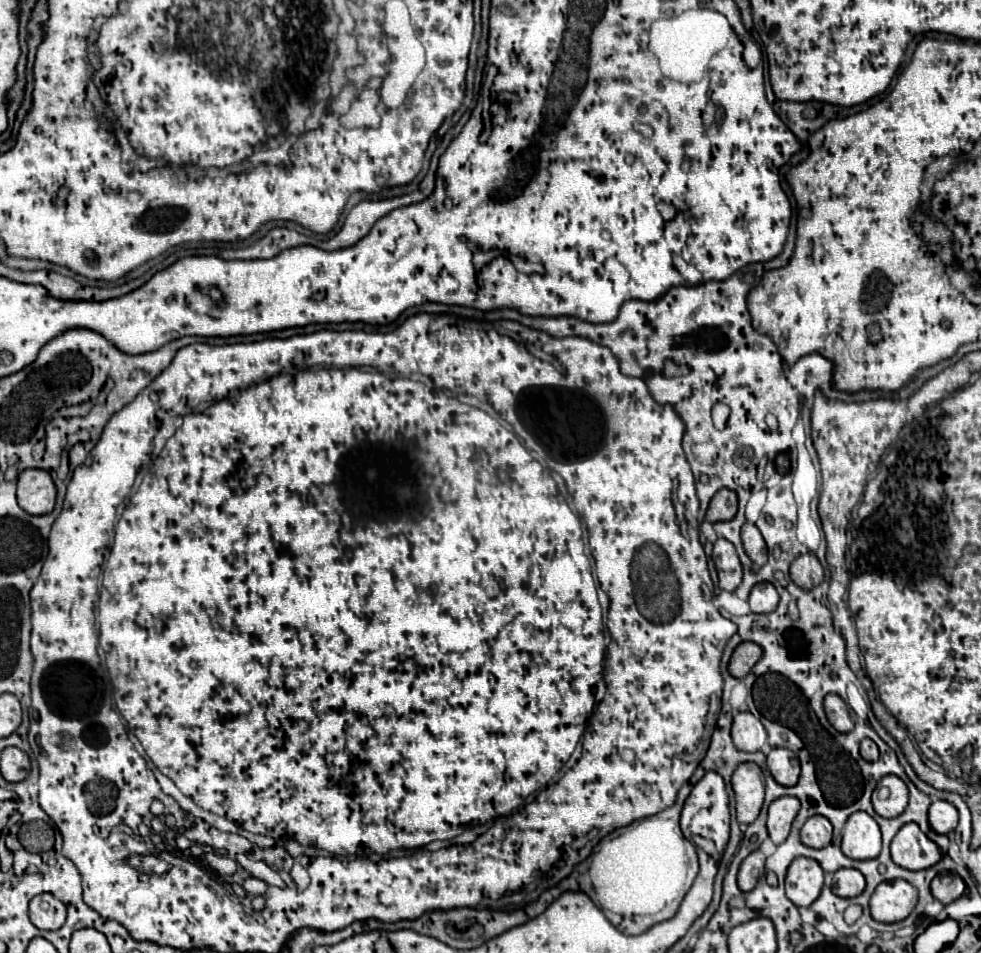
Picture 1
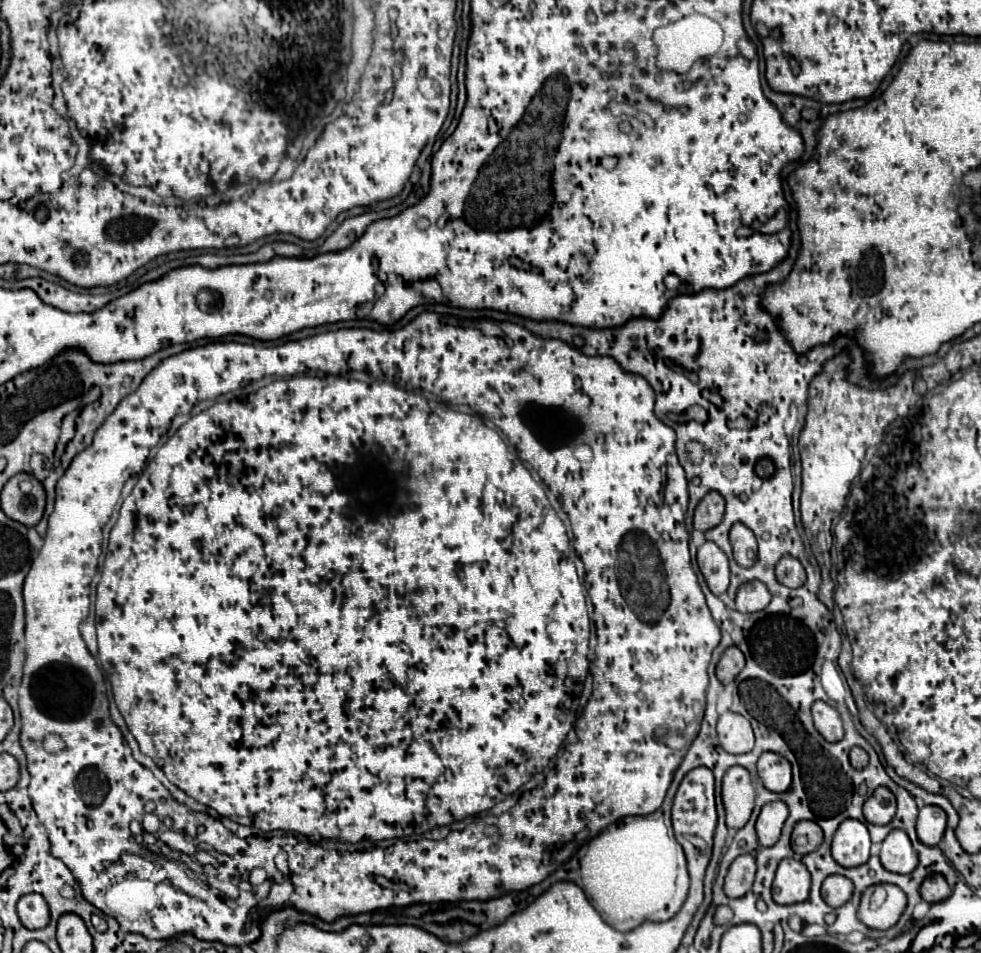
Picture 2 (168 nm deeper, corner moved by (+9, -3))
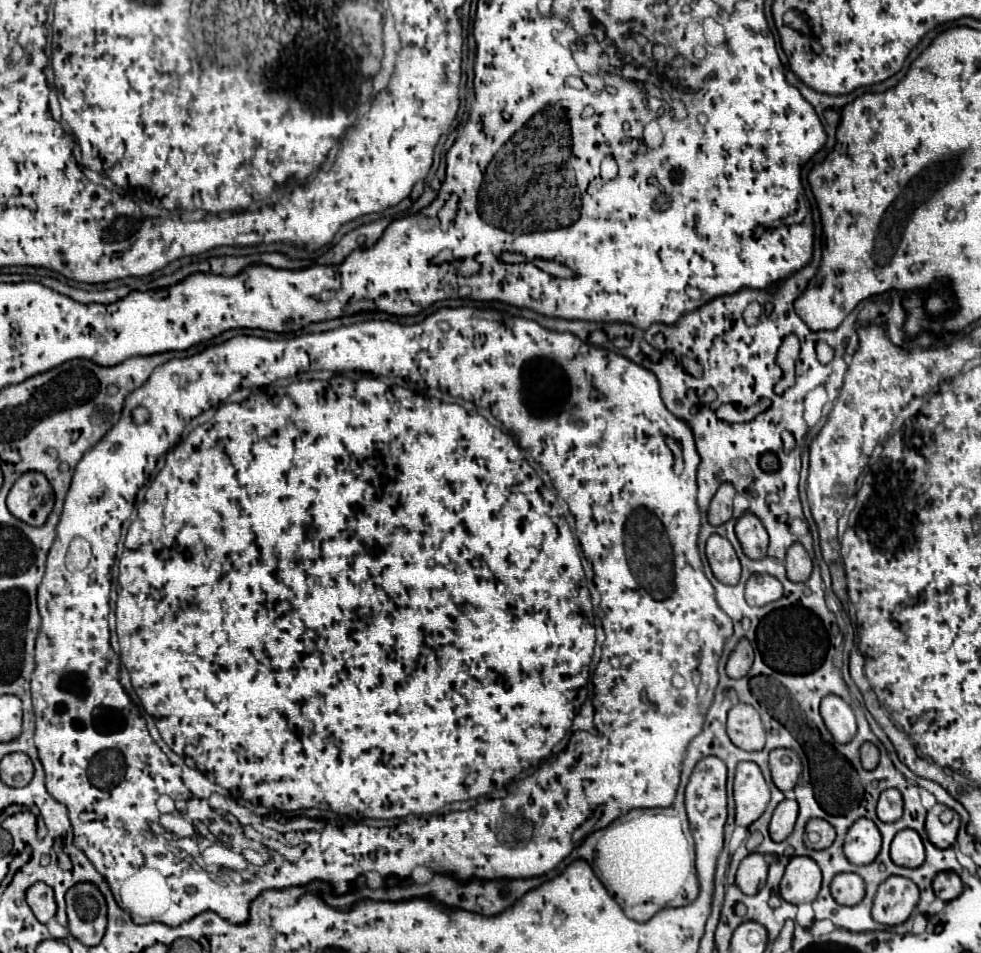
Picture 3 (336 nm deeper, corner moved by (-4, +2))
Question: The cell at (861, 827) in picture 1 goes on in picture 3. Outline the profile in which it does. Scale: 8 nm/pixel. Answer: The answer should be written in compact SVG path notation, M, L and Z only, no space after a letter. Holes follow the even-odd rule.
M868 818L856 820L846 832L844 854L852 864L870 864L880 852L882 836L876 824Z

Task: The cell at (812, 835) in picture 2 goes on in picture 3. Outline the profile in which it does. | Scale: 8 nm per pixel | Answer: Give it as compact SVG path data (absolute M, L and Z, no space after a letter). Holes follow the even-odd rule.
M810 820L810 822L806 824L806 834L810 834L810 832L818 832L818 834L820 834L820 840L818 840L816 844L808 842L808 838L806 838L806 846L812 848L812 850L824 850L824 848L828 848L828 846L834 842L834 838L836 838L834 828L832 828L826 820Z

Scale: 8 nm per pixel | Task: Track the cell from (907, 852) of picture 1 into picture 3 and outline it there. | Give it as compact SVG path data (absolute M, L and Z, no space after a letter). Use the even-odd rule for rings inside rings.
M900 830L890 844L890 858L898 866L918 868L924 862L924 846L916 830Z

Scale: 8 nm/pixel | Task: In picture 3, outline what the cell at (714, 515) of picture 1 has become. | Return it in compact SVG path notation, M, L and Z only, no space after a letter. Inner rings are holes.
M724 482L718 488L718 492L716 492L716 496L714 496L712 504L710 504L710 510L708 510L708 522L712 526L720 526L720 524L724 524L724 522L728 522L732 518L734 494L736 494L736 490L734 490L734 486L730 482Z

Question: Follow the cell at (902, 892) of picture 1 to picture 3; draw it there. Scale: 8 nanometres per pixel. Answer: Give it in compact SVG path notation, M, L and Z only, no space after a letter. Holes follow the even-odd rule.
M890 876L876 892L872 918L886 926L896 926L908 920L918 904L918 886L910 878Z

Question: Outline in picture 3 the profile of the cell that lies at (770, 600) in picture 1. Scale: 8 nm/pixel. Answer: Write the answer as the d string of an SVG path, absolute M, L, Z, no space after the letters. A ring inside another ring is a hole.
M754 574L746 582L746 602L750 606L764 606L782 596L782 584L770 574Z

